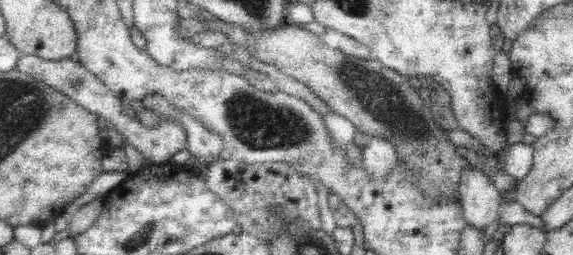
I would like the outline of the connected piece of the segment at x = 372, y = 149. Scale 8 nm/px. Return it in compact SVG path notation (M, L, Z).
M371 136L362 149L364 169L372 179L385 177L396 165L396 147L390 140Z

